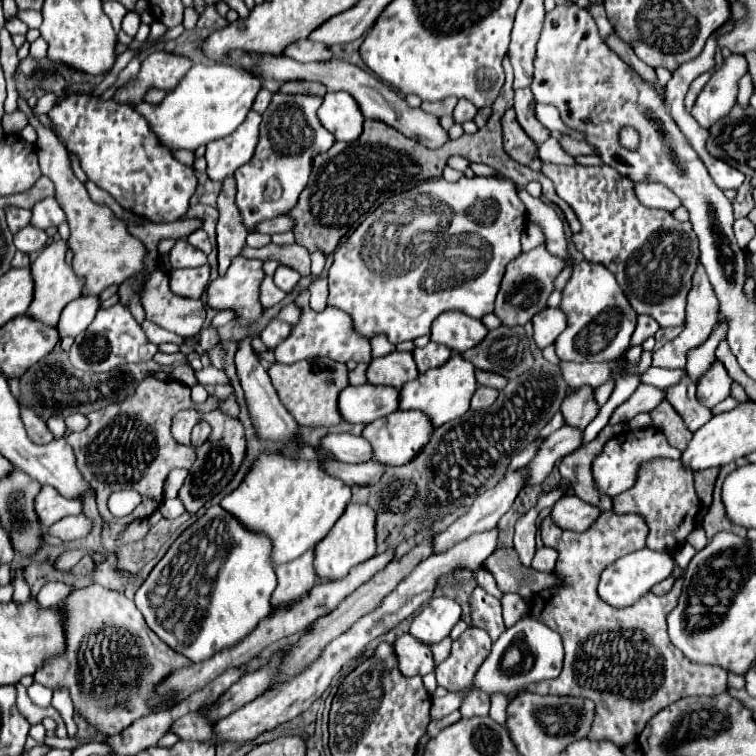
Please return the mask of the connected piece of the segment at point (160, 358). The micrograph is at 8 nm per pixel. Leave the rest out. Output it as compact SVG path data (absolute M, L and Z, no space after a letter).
M158 351L153 357L153 360L161 366L168 366L177 363L179 362L179 359L187 362L186 357L181 352L174 354L164 354Z

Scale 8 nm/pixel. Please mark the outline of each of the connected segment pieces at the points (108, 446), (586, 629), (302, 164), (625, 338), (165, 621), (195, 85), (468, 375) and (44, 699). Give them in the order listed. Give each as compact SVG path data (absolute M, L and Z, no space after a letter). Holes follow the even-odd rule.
M147 377L137 387L137 393L133 397L89 413L87 417L91 425L81 433L67 435L67 443L75 451L79 471L95 489L97 509L103 521L127 525L135 519L147 519L159 509L163 501L163 485L169 471L175 467L189 469L195 461L195 447L177 443L171 433L173 415L185 409L213 411L217 405L219 401L215 397L209 397L203 405L193 403L189 387L179 381L157 381L155 377ZM119 489L135 489L143 497L141 505L123 519L115 519L107 511L109 495Z
M605 511L597 517L597 521L583 533L563 531L553 525L549 517L541 523L541 539L545 547L551 547L559 553L553 575L559 577L559 585L555 589L539 591L531 597L531 617L539 619L553 631L557 631L565 645L565 661L563 671L557 679L541 681L529 687L533 693L541 695L587 697L595 701L595 713L597 713L597 725L591 729L589 737L591 741L611 741L619 749L631 745L639 733L645 729L647 721L657 715L661 709L669 707L681 697L687 695L719 695L727 689L727 671L717 665L697 665L691 663L675 645L671 645L667 637L667 623L665 615L677 605L677 597L681 595L681 583L679 577L675 581L675 589L671 589L667 595L643 595L635 605L625 609L615 609L599 599L597 595L597 583L601 571L611 565L615 559L633 553L637 549L645 547L645 539L649 535L647 523L639 515L617 515L615 511Z
M281 91L273 93L269 107L261 115L263 121L259 125L259 145L255 149L255 155L247 165L235 171L235 205L249 233L255 231L255 225L259 225L259 221L267 221L271 217L289 213L295 207L299 193L309 181L313 157L325 153L335 143L335 137L331 137L331 133L321 125L317 117L321 101L323 97L319 95L287 95ZM271 179L277 179L281 187L281 193L277 193L275 197L267 195L267 185Z
M581 261L573 267L573 275L561 291L559 309L567 317L565 331L555 339L555 353L561 361L609 361L617 359L629 347L637 313L631 309L615 275L603 265ZM613 331L615 337L613 337Z
M213 505L167 549L163 559L153 567L149 577L137 589L135 605L143 613L149 629L153 629L153 633L173 651L185 655L193 663L207 661L215 653L235 647L255 631L263 617L271 613L269 597L277 585L277 577L269 561L269 551L271 541L267 537L247 531L233 515L225 515L219 505Z
M197 63L161 103L153 105L143 101L135 109L149 121L159 145L167 147L169 151L195 151L201 145L233 133L245 121L245 115L249 113L259 89L259 77L243 69L223 63Z
M453 355L445 365L431 369L425 375L419 375L415 381L403 385L403 389L399 391L399 411L417 409L431 419L433 427L445 425L447 421L461 417L469 409L469 401L475 389L477 389L475 367L469 361L461 359L459 355Z
M33 683L31 687L27 687L29 699L39 707L49 707L51 705L51 693L53 693L51 689L47 689L47 687L39 685L39 683Z

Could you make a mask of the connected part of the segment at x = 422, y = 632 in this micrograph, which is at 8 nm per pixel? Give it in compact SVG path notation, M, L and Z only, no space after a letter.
M433 597L411 623L411 635L423 643L437 643L447 637L461 619L461 605L449 597Z

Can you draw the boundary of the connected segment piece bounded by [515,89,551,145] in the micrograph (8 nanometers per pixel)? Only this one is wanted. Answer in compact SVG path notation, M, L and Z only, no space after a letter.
M517 89L515 91L515 113L517 121L523 127L523 131L537 143L541 145L551 137L549 129L543 129L543 125L535 117L535 99L531 89Z

